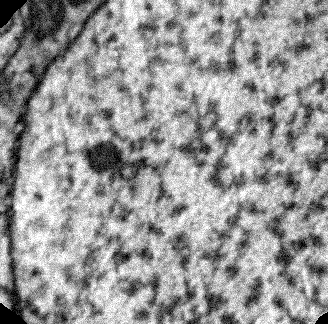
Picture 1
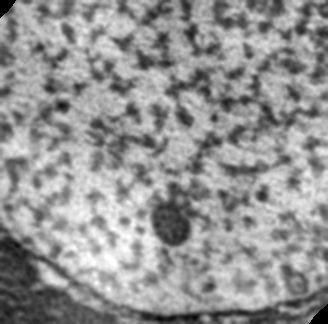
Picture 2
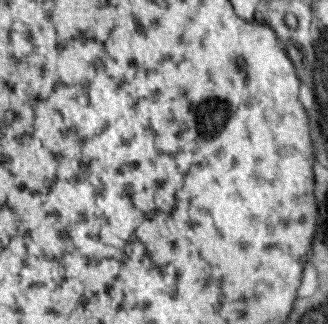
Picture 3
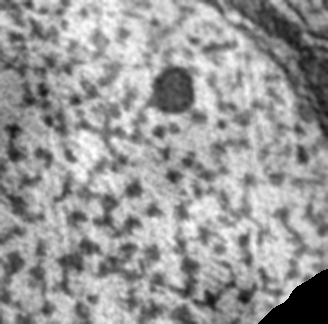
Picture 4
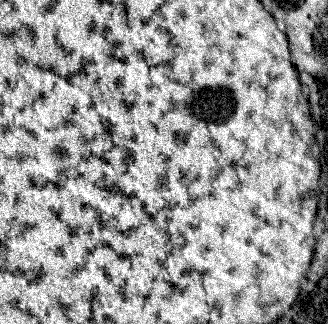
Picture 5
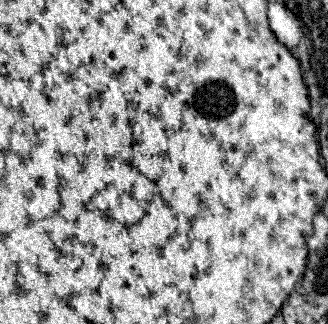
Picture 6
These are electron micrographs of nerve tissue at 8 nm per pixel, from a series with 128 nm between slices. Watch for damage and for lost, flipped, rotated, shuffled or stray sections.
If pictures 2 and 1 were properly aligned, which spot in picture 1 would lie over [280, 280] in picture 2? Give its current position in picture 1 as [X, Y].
[31, 260]

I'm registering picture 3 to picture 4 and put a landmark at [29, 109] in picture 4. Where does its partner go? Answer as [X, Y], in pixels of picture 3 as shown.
[85, 40]

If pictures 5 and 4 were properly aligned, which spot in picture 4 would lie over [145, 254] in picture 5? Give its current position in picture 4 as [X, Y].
[202, 248]

